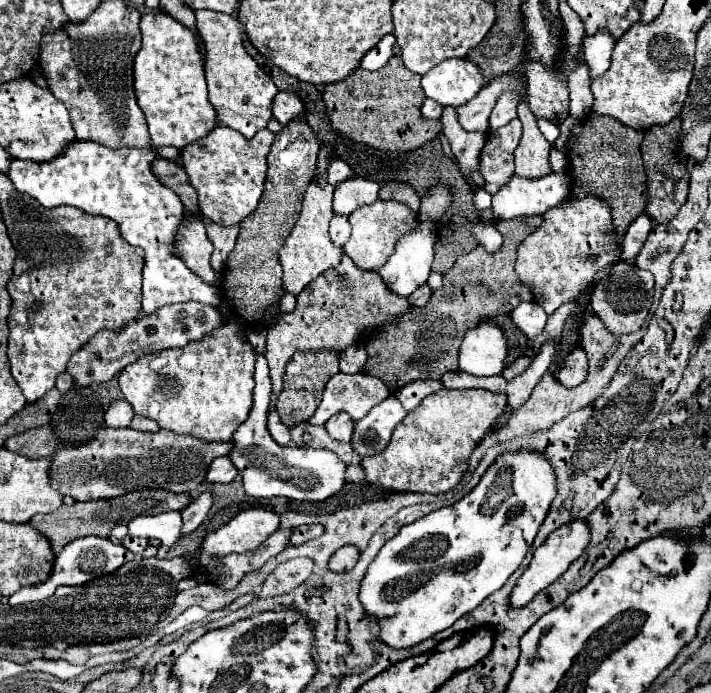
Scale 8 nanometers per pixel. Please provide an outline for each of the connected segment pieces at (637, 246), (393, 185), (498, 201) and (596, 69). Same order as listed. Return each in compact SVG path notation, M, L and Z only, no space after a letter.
M647 212L637 216L635 222L631 222L631 226L627 228L627 232L623 236L623 254L621 254L623 260L635 258L639 254L643 242L647 240L647 234L649 234L651 226L653 226L653 220L649 218Z
M393 180L383 182L381 190L379 190L379 198L383 198L383 200L399 200L399 202L407 204L413 212L419 212L419 194L407 182L393 182Z
M553 172L543 178L535 178L535 180L521 178L515 174L497 194L493 194L493 218L511 220L511 218L519 218L519 216L539 216L545 210L567 200L569 192L571 192L571 178L563 172Z
M601 28L593 36L583 38L583 60L591 68L593 76L607 72L611 64L613 46L615 46L615 38L607 28Z

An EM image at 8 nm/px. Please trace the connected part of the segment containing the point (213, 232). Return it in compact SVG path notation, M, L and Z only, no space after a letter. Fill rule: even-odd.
M207 222L205 228L207 228L207 234L209 234L209 240L215 246L213 256L211 256L211 266L215 268L215 272L221 272L225 262L227 262L229 252L235 246L239 224L235 224L235 226L213 226L211 222Z

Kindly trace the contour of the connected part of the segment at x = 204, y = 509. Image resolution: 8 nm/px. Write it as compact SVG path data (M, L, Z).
M203 492L203 494L199 494L199 498L191 500L191 504L181 510L181 516L183 516L181 534L189 534L195 528L199 528L199 524L205 520L211 506L213 506L213 494L211 492Z

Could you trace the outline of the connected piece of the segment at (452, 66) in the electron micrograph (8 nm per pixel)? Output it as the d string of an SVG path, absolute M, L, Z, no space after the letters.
M459 58L445 60L423 76L423 92L441 106L461 106L474 98L484 87L481 72L475 64Z

